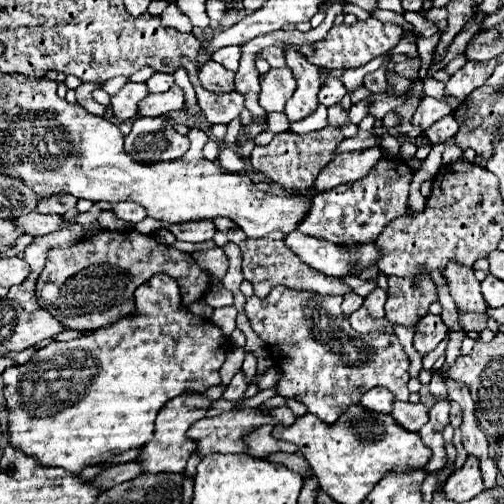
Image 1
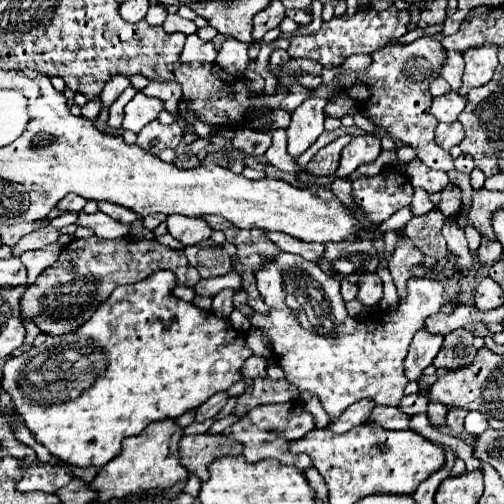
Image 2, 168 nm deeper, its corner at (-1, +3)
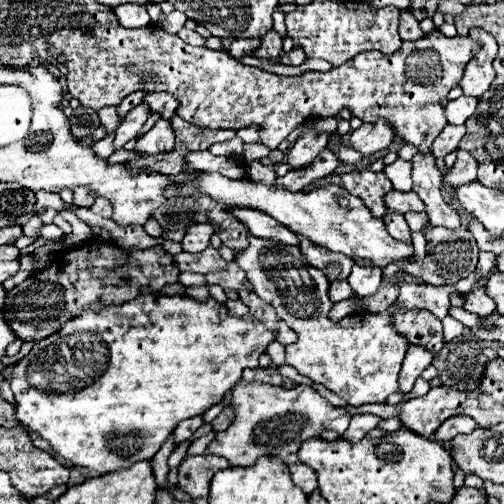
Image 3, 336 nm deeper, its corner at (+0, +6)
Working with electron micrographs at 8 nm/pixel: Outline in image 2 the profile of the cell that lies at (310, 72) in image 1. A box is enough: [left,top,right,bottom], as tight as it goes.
[287,97,327,157]

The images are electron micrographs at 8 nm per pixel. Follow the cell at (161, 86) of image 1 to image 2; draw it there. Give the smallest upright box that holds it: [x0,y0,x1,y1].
[143,81,181,121]

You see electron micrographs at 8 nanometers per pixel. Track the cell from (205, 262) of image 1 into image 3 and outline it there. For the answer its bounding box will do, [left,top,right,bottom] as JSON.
[174,246,226,274]

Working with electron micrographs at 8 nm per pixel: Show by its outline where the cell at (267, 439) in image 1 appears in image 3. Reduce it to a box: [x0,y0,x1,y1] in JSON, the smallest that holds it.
[206,382,352,494]

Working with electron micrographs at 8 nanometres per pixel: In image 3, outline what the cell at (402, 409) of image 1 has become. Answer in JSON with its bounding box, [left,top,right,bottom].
[344,414,382,442]

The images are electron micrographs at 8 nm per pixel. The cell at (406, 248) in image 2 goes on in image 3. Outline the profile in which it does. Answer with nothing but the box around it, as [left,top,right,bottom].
[384,214,412,244]

